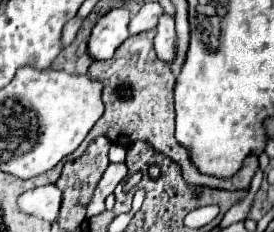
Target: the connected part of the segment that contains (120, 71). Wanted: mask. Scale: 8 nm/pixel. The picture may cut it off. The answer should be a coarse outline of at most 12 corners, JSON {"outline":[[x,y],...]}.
{"outline":[[154,30],[130,36],[88,74],[106,110],[84,144],[148,142],[186,182],[240,190],[258,168],[202,174],[174,138],[174,80]]}

